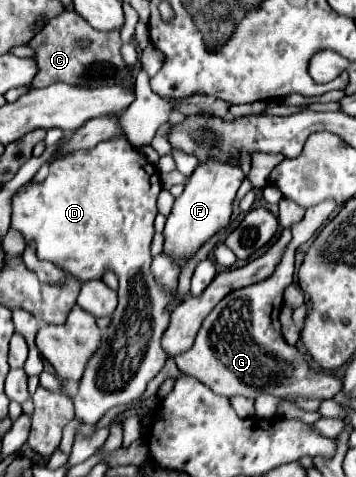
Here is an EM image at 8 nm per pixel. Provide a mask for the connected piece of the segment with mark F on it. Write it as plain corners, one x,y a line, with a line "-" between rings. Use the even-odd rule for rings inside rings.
206,161
200,163
190,179
186,181
184,193
176,199
172,213
168,215
166,227
164,227
164,251
174,255
176,259
188,261
214,233
226,227
232,215
232,201
238,191
238,187
244,181
244,173
240,167
218,161

